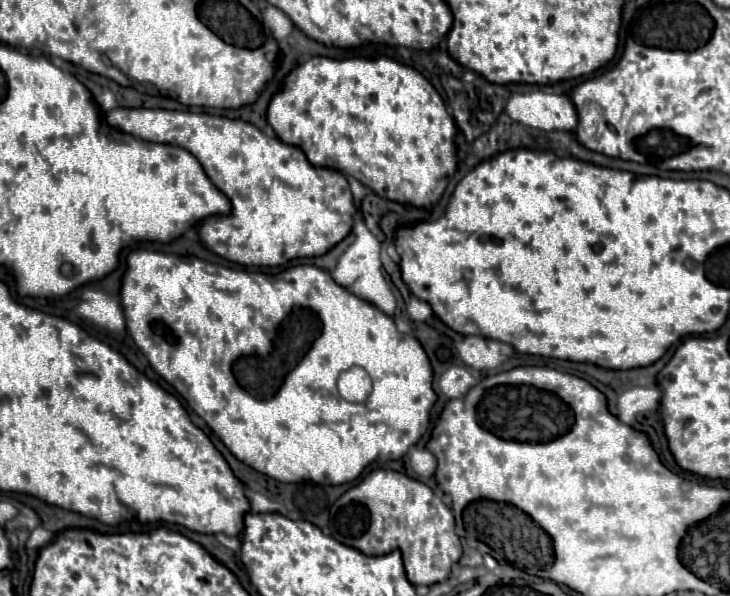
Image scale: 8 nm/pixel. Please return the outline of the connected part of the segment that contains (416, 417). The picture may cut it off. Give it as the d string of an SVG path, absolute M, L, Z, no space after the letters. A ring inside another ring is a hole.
M135 249L127 255L127 269L121 279L121 307L125 313L125 323L127 323L129 335L133 337L133 341L141 349L141 353L147 357L151 367L169 385L173 385L177 389L177 393L187 401L187 405L219 435L219 439L225 443L225 447L239 461L243 461L245 465L253 467L255 471L265 473L277 481L283 481L283 483L313 481L319 485L323 485L325 479L327 479L327 485L341 485L341 483L355 481L369 463L373 463L377 459L389 461L389 459L403 457L407 453L407 449L411 445L415 445L419 441L419 437L429 427L429 411L431 411L437 395L431 387L431 381L433 381L431 363L429 363L421 343L411 335L399 333L389 315L381 313L371 303L359 299L357 295L353 295L347 289L343 289L341 285L337 285L331 279L331 275L319 267L295 265L295 267L289 267L287 271L277 273L277 275L269 275L269 273L261 273L261 271L229 269L229 267L201 261L197 257L169 255L169 253L151 251L151 249ZM353 365L363 367L373 381L373 391L371 391L369 399L365 403L357 403L357 405L341 399L341 395L337 393L339 373Z

